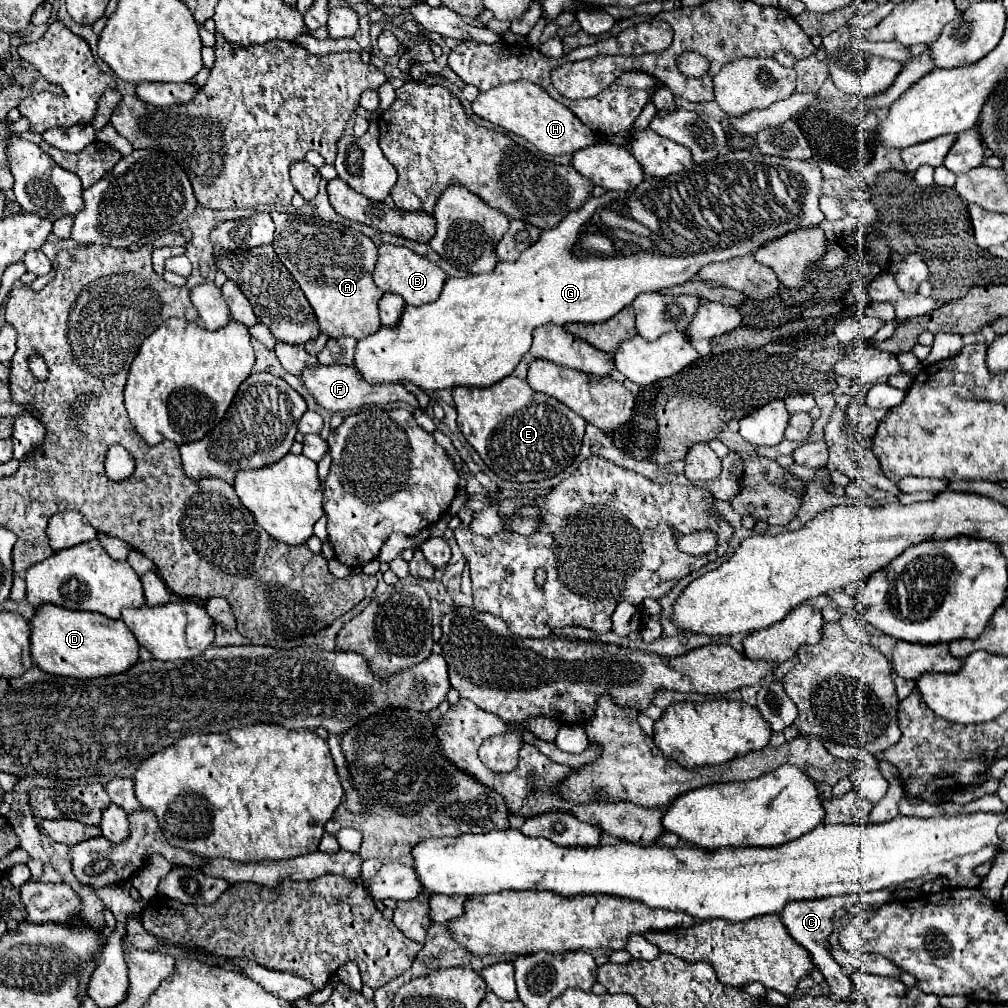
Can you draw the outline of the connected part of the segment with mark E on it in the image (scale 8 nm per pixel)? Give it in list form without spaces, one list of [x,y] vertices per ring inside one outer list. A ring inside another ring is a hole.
[[[506,376],[488,388],[454,388],[458,428],[486,466],[504,480],[532,482],[560,474],[580,452],[586,420],[552,396],[538,394],[526,380]]]

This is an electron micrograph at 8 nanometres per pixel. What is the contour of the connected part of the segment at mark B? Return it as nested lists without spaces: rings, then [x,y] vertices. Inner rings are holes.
[[[382,244],[378,248],[378,264],[376,264],[376,272],[374,272],[376,286],[382,288],[384,292],[400,294],[408,306],[422,306],[422,304],[436,302],[446,278],[448,276],[444,274],[444,270],[438,264],[430,262],[428,258],[418,256],[416,252],[412,252],[404,246]]]

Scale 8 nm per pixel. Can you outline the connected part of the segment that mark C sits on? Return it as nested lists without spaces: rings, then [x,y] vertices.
[[[880,890],[880,892],[870,892],[870,894],[854,894],[854,896],[828,896],[828,900],[800,900],[800,904],[788,904],[788,908],[784,908],[782,912],[782,922],[788,928],[790,936],[798,940],[800,946],[804,946],[808,950],[808,954],[812,956],[812,962],[822,970],[828,986],[830,986],[830,994],[832,996],[840,996],[838,1000],[850,1000],[852,998],[852,980],[842,974],[840,966],[836,964],[836,960],[830,954],[830,944],[828,938],[834,930],[832,926],[832,918],[838,910],[852,906],[856,902],[866,902],[866,904],[884,904],[890,902],[894,896],[890,890]]]

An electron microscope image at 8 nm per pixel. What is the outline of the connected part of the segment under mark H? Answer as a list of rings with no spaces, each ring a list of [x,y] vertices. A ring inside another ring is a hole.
[[[510,82],[488,92],[480,92],[478,98],[472,102],[472,108],[480,118],[486,118],[496,126],[502,126],[526,138],[540,152],[550,156],[574,154],[576,150],[598,142],[596,134],[586,124],[582,124],[570,108],[556,104],[556,100],[552,100],[538,84],[532,82]]]

